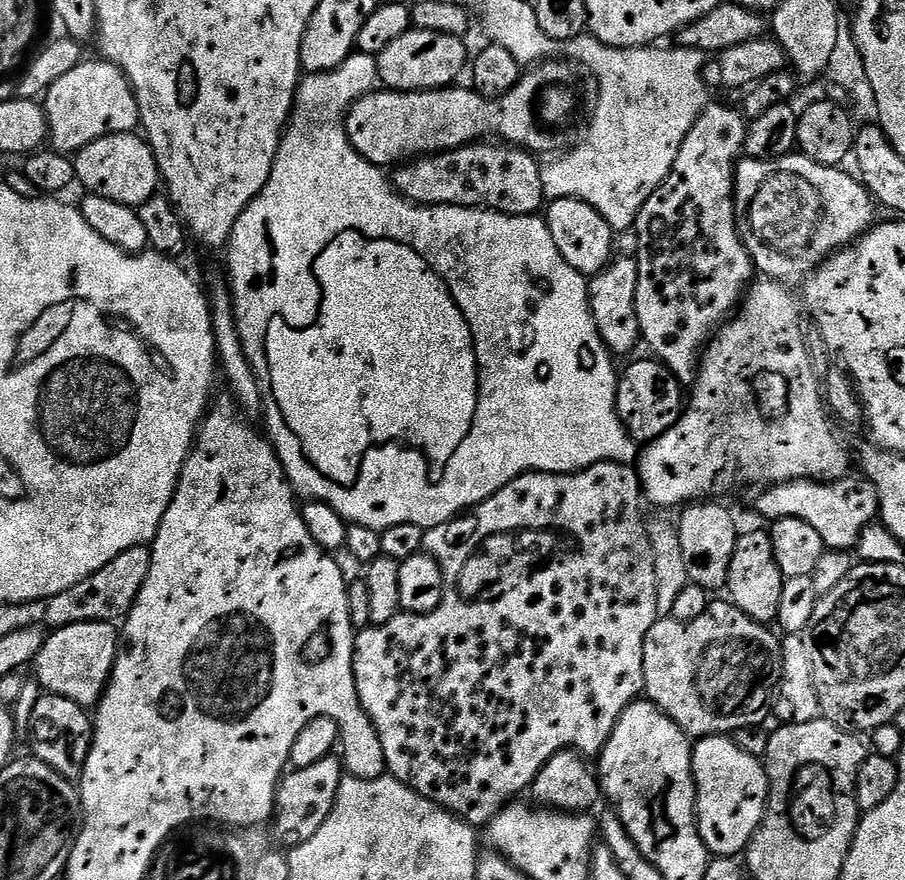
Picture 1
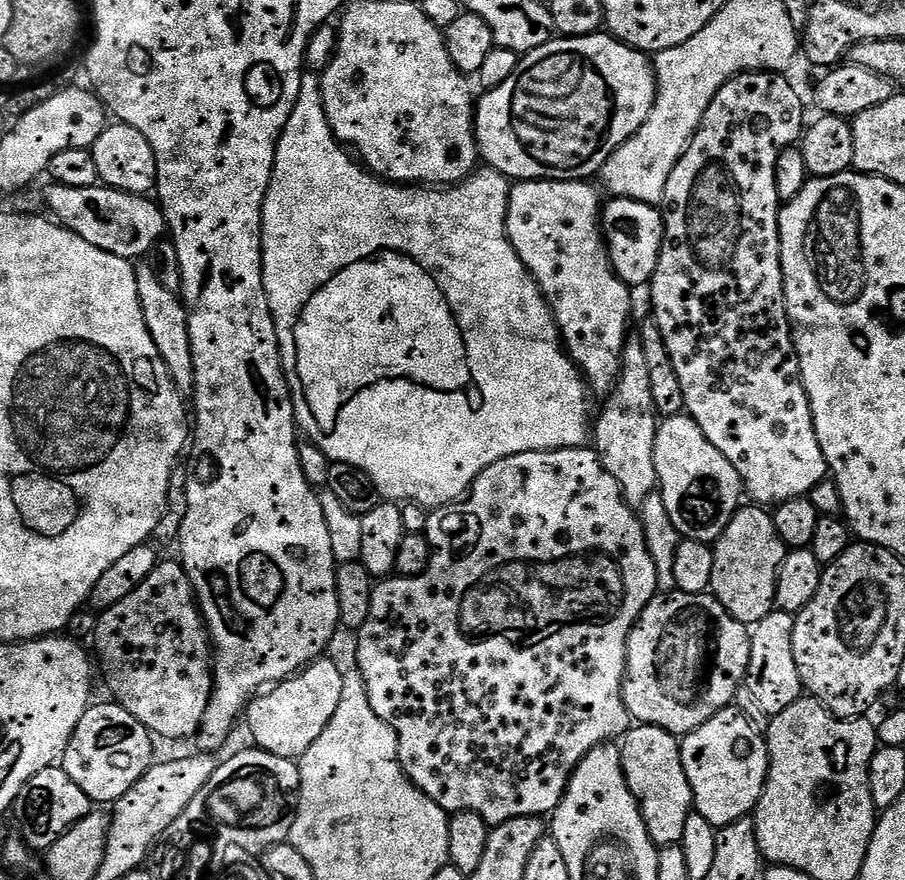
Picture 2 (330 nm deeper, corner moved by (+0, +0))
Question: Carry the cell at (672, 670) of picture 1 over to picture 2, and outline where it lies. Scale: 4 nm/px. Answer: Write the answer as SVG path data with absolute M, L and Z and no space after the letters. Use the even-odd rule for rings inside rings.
M676 590L668 595L657 594L653 596L649 604L644 607L644 612L640 615L636 625L633 626L632 633L628 639L628 667L624 681L624 701L628 707L629 714L632 715L633 721L637 725L649 724L650 726L658 726L662 730L674 734L677 738L686 737L694 730L698 730L698 726L710 722L710 718L714 718L714 714L718 714L722 709L729 707L735 701L736 695L739 694L748 675L751 645L752 638L749 629L742 622L738 622L732 617L724 609L722 602L718 602L715 596L708 592L686 594L685 592Z

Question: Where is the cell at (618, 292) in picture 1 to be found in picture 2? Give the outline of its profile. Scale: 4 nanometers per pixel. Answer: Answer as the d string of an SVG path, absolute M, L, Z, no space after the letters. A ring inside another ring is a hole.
M639 338L624 343L624 357L620 359L620 376L612 389L600 417L594 420L594 451L599 456L606 474L618 482L624 501L633 510L644 507L646 498L657 491L654 466L654 442L658 417L654 398L650 395L650 369L646 366L646 350Z

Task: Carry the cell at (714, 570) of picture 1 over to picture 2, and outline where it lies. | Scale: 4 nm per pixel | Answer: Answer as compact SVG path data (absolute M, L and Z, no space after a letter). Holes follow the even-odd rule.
M687 414L659 421L654 442L654 466L658 491L670 514L670 522L685 540L715 545L742 507L742 485L738 470L726 462L726 454L702 434L702 426Z

